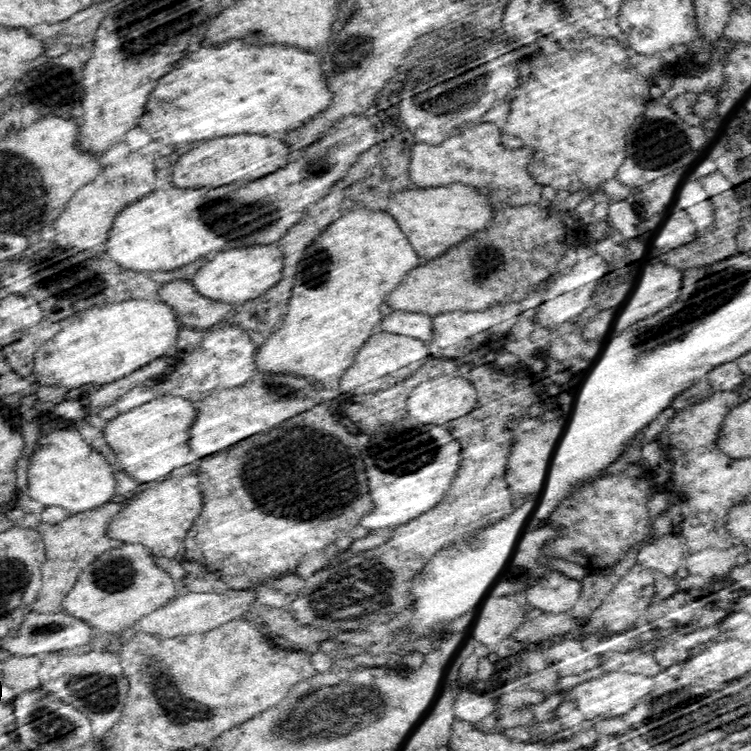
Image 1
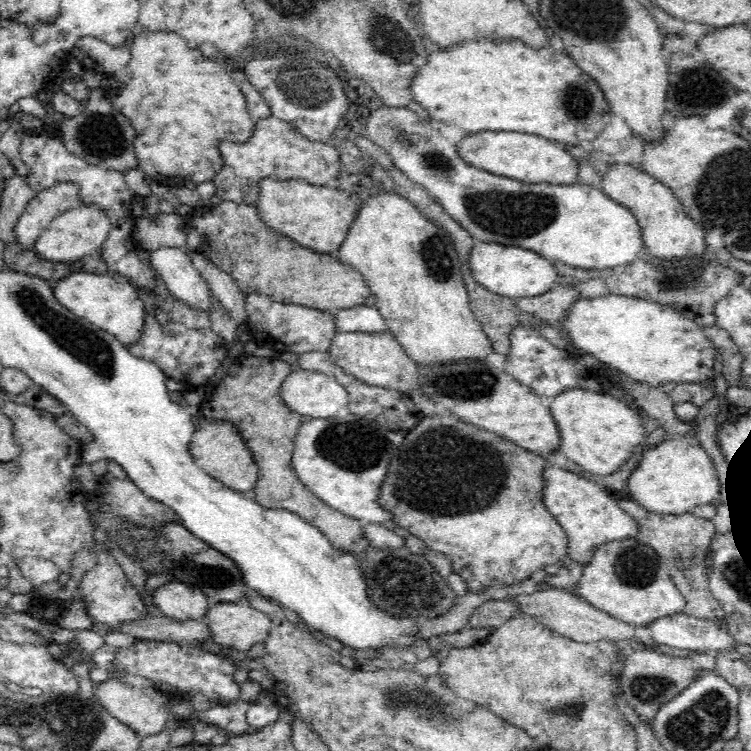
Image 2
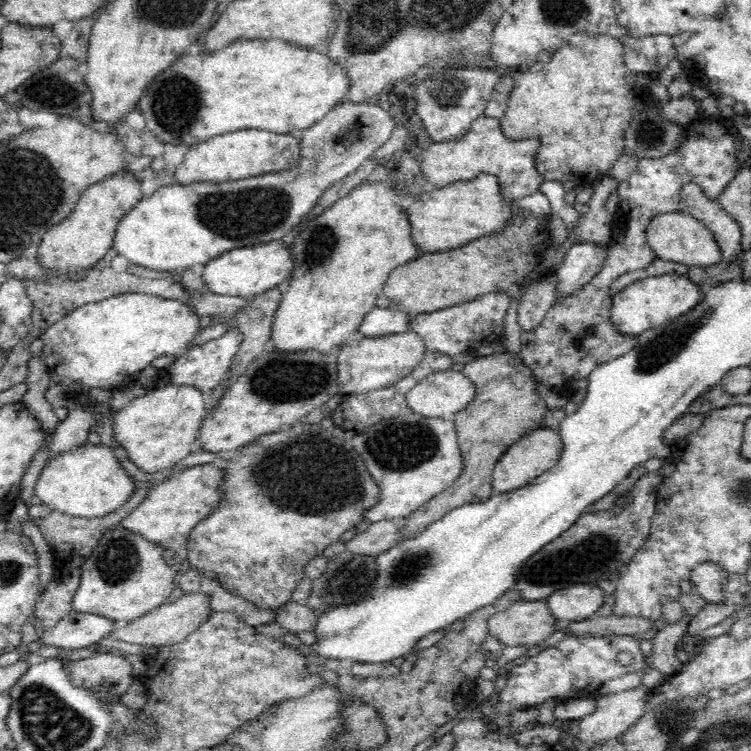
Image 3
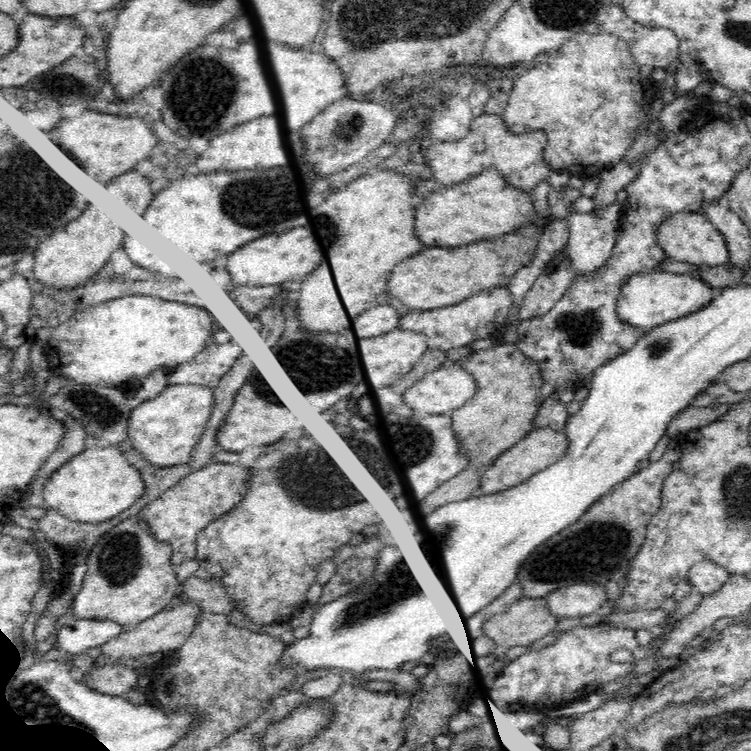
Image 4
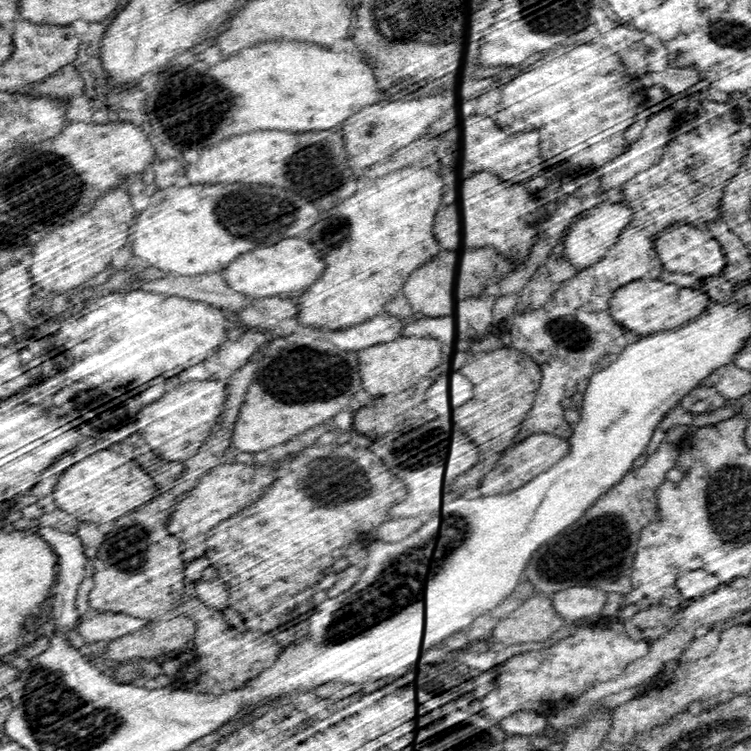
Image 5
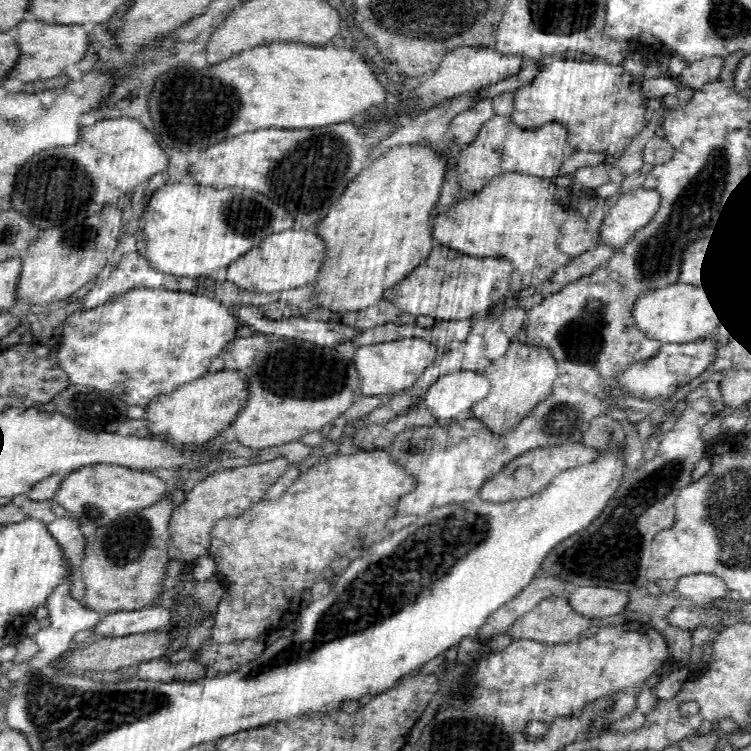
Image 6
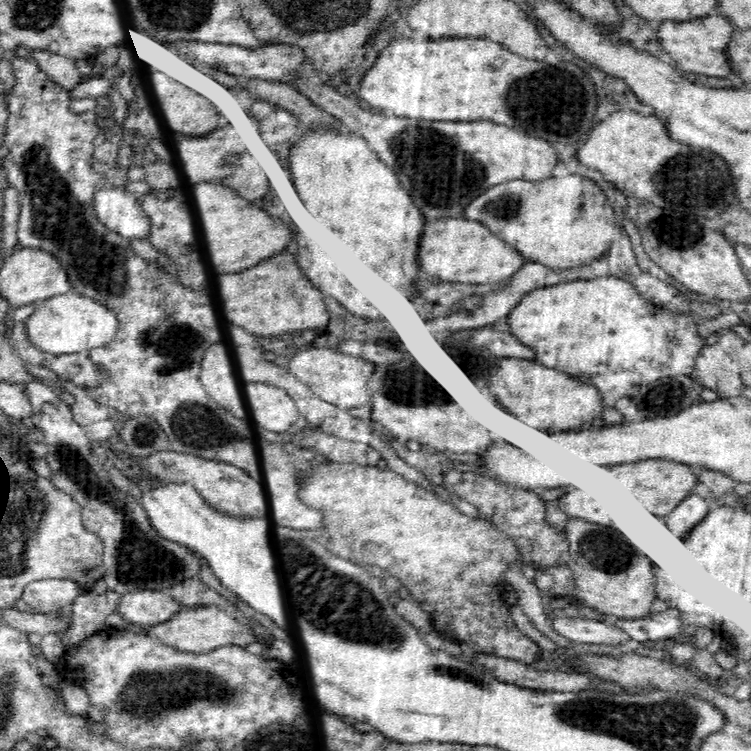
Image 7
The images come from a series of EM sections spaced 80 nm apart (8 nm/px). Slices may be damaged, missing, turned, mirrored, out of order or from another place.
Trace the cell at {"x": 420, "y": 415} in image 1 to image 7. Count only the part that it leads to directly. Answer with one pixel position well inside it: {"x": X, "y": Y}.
{"x": 267, "y": 405}

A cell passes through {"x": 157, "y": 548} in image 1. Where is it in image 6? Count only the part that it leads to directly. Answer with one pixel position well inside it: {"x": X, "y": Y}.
{"x": 225, "y": 493}

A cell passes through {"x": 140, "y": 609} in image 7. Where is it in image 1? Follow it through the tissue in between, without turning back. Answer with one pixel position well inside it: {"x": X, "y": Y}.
{"x": 551, "y": 592}

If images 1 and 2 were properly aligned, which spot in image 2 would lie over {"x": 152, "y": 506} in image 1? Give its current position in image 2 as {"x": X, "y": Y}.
{"x": 601, "y": 504}

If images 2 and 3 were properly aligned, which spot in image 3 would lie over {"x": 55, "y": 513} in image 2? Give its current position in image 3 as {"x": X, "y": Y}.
{"x": 695, "y": 513}

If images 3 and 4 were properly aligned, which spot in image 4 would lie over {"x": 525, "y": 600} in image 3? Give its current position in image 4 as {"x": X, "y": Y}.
{"x": 517, "y": 599}

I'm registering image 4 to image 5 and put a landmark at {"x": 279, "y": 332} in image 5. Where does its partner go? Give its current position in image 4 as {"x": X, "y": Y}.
{"x": 285, "y": 321}

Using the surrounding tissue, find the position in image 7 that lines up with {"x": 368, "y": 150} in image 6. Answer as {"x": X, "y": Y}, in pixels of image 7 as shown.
{"x": 379, "y": 145}

